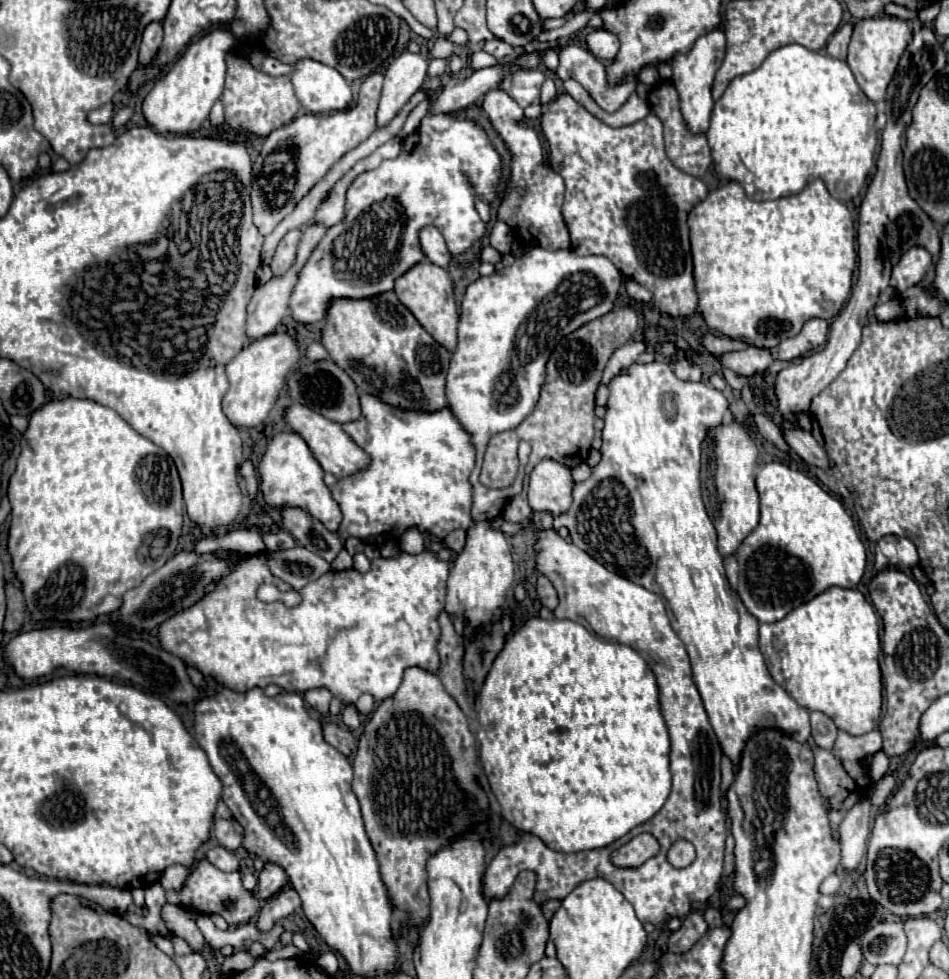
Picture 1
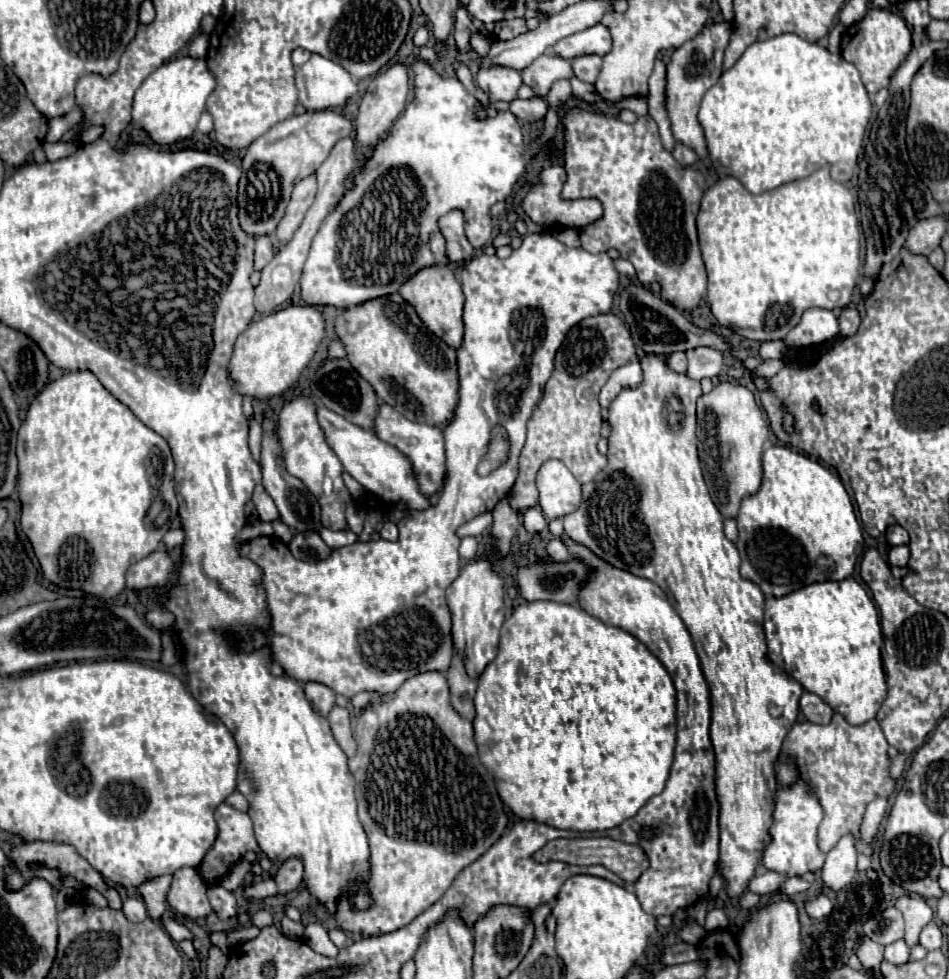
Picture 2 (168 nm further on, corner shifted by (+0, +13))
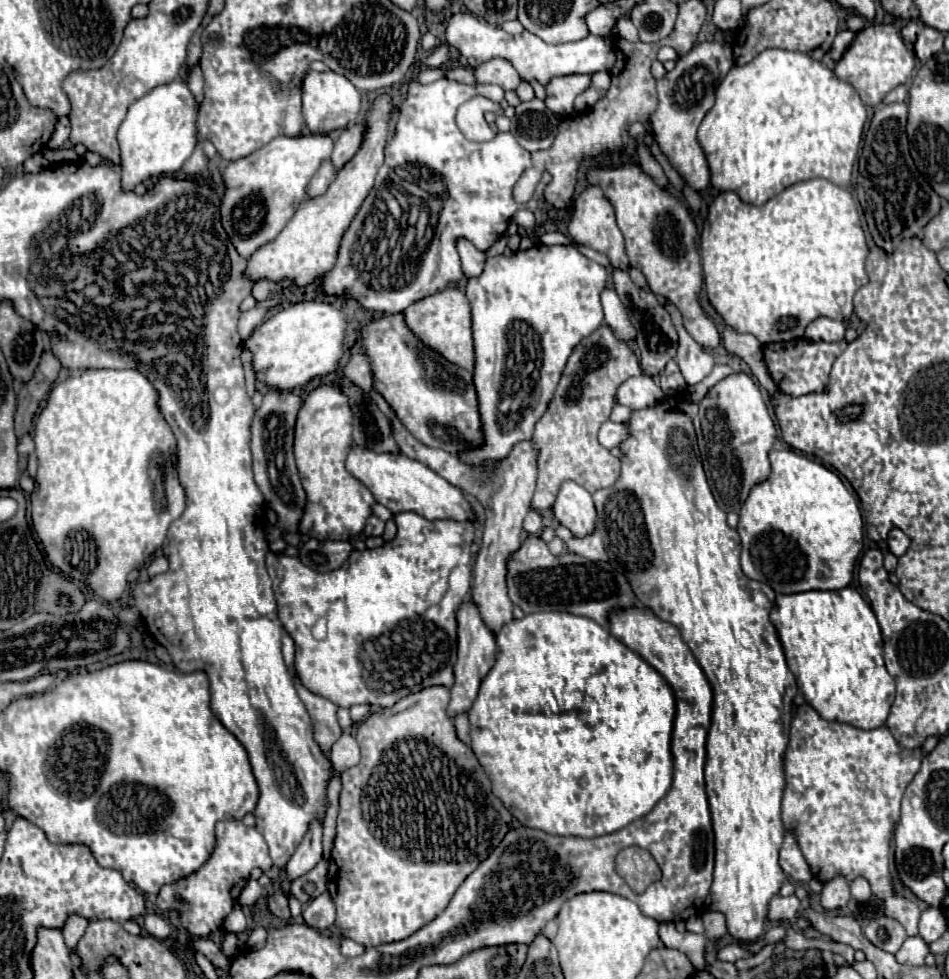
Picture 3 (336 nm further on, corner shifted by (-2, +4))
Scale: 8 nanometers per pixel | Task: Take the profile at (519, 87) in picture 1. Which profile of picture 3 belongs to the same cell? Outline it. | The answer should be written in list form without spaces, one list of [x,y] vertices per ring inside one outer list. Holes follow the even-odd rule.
[[[566,75],[566,77],[554,77],[550,85],[546,85],[546,107],[554,113],[560,113],[562,117],[568,117],[574,109],[574,97],[582,93],[590,85],[590,77],[586,75]]]

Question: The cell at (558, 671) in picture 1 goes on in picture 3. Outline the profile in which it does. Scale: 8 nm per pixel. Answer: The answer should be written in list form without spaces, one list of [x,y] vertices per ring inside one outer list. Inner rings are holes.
[[[542,611],[530,613],[524,619],[512,619],[496,633],[498,655],[490,673],[484,677],[478,697],[476,697],[476,713],[474,705],[468,711],[470,717],[470,737],[472,751],[478,757],[484,773],[492,781],[492,793],[510,809],[510,813],[526,827],[542,829],[552,835],[574,835],[574,837],[600,837],[614,833],[628,823],[648,815],[654,805],[670,791],[672,775],[674,775],[674,759],[670,751],[672,741],[672,725],[674,725],[674,693],[662,679],[662,675],[648,665],[640,655],[628,649],[622,641],[612,637],[602,625],[588,617],[578,617],[564,611]]]

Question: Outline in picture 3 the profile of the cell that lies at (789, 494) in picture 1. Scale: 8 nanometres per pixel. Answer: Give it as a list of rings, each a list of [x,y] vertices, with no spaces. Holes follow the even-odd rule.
[[[772,449],[770,465],[772,471],[768,479],[750,491],[740,509],[738,535],[742,541],[742,571],[746,577],[762,581],[782,595],[848,587],[854,575],[854,565],[864,547],[864,521],[857,496],[844,487],[834,471],[792,449]]]

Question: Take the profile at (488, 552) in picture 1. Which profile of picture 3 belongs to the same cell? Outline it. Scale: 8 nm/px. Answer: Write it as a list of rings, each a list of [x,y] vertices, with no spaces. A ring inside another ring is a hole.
[[[474,601],[462,603],[456,611],[456,621],[458,621],[458,659],[454,665],[454,675],[456,675],[456,683],[450,689],[452,697],[450,697],[450,705],[448,705],[448,715],[454,717],[456,713],[468,711],[470,705],[474,703],[476,695],[478,695],[478,687],[482,683],[482,679],[486,677],[486,673],[492,669],[494,661],[496,661],[496,653],[498,653],[498,645],[496,645],[496,637],[494,633],[486,627],[486,623],[480,617],[480,609]]]

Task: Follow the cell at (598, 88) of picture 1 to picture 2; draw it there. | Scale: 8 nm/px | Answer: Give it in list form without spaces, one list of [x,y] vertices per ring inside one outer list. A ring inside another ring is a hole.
[[[580,56],[580,58],[574,58],[572,60],[572,68],[576,72],[576,76],[582,80],[582,82],[594,82],[594,78],[600,74],[600,68],[602,68],[602,58],[600,56]]]

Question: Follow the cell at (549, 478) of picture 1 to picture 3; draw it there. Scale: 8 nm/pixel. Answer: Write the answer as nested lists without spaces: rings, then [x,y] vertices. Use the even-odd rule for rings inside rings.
[[[564,481],[550,507],[550,519],[556,525],[568,527],[576,537],[588,535],[596,523],[596,509],[590,493],[574,481]]]

